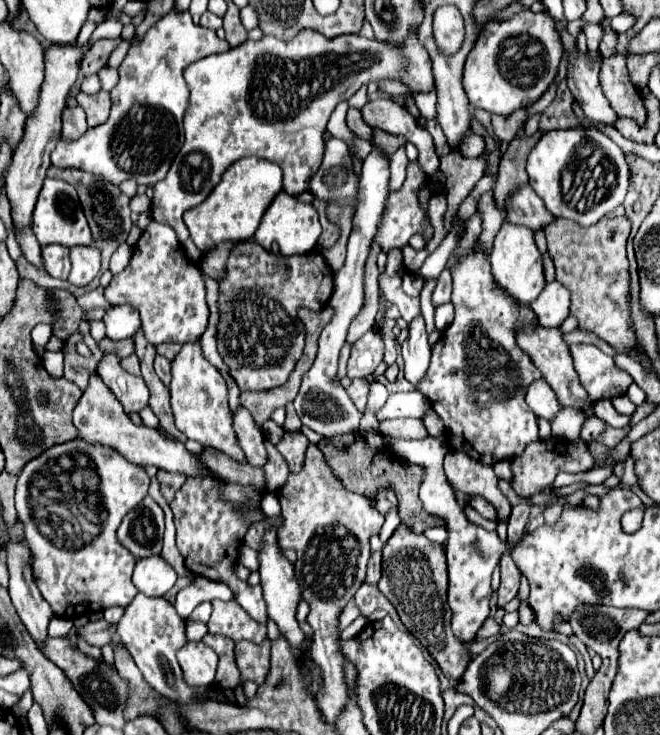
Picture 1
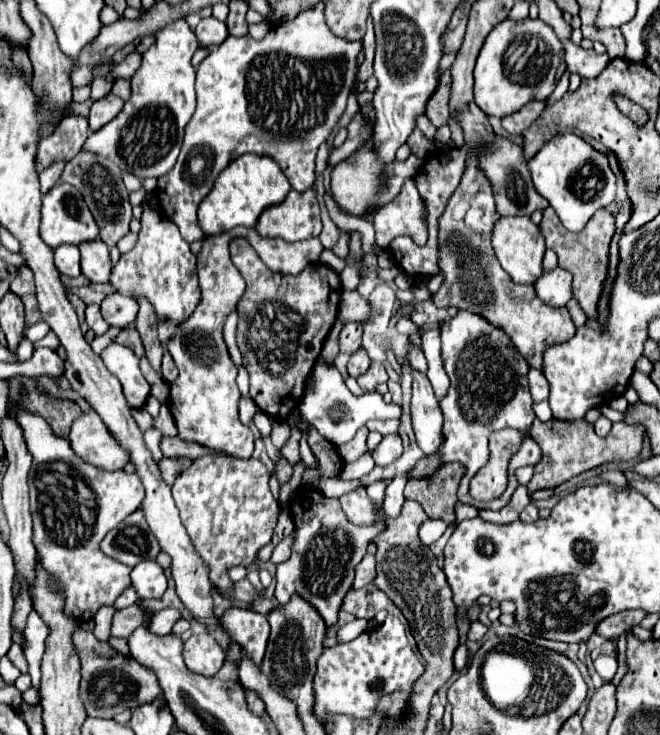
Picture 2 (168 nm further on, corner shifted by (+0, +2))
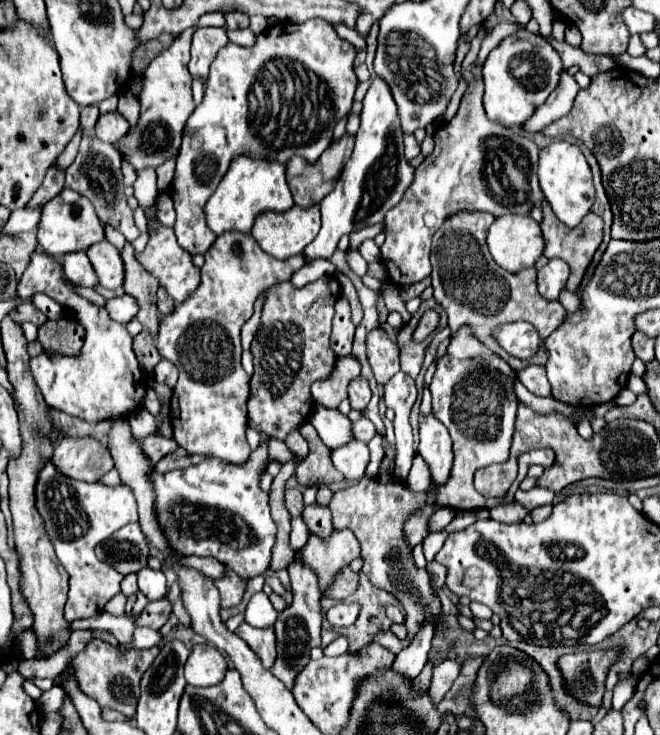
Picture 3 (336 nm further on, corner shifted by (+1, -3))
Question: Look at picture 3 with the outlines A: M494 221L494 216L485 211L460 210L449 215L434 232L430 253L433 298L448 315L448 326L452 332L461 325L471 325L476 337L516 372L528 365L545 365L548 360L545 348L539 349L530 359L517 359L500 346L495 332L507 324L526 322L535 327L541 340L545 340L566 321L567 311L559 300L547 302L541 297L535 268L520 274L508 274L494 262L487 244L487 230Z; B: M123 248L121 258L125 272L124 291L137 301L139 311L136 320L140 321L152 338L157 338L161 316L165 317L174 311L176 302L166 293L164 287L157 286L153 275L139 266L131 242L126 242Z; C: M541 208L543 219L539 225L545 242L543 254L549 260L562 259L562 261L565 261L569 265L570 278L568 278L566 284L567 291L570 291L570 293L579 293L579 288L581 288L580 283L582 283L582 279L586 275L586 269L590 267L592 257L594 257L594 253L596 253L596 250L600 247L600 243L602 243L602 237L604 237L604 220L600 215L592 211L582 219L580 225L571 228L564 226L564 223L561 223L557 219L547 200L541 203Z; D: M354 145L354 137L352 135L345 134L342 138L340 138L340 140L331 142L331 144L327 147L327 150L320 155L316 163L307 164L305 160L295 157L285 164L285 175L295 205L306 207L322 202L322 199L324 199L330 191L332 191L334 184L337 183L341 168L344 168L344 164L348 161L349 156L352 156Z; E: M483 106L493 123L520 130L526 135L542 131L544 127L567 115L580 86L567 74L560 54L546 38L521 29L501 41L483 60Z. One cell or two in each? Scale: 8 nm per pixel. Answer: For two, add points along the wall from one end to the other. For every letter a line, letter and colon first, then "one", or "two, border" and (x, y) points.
A: one
B: two, border (158, 286), (155, 291), (155, 306), (161, 315)
C: one
D: one
E: two, border (565, 70), (560, 74), (557, 85), (520, 126), (520, 129)

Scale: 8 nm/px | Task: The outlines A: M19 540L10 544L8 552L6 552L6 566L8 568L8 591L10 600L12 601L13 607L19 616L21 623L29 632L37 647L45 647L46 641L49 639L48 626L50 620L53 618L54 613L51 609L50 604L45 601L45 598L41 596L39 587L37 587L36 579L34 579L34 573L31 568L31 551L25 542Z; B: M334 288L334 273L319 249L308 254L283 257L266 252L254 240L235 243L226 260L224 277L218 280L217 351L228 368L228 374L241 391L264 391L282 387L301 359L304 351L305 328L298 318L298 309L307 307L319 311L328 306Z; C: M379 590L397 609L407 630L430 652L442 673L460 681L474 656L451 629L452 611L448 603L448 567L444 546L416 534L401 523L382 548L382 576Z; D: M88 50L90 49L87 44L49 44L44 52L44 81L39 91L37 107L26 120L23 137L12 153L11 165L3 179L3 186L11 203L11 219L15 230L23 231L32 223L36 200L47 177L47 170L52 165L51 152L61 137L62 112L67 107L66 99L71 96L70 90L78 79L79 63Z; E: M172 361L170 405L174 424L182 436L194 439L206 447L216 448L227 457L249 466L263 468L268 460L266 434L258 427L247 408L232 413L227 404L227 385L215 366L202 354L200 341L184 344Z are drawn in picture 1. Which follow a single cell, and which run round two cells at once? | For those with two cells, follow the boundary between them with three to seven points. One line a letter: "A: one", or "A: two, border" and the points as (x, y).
A: one
B: one
C: one
D: one
E: two, border (232, 413), (232, 428), (245, 461)

